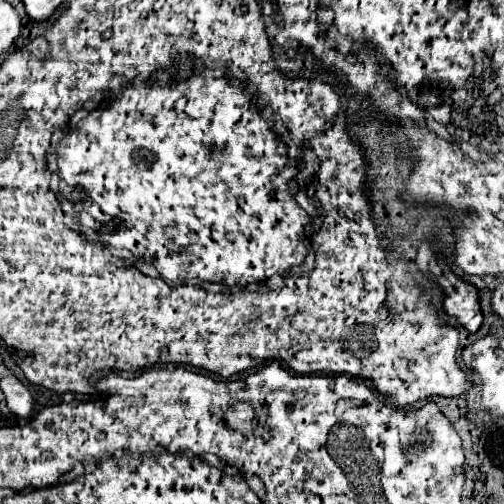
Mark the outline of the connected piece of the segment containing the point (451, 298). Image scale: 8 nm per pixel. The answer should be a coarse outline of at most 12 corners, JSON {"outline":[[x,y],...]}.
{"outline":[[457,283],[447,295],[445,313],[455,317],[469,333],[483,321],[477,289]]}

